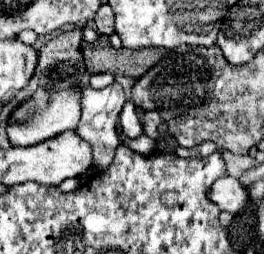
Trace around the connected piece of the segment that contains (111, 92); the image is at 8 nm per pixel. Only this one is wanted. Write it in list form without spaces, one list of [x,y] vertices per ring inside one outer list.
[[[111,83],[109,87],[103,87],[103,89],[93,89],[87,85],[81,87],[81,119],[75,133],[93,147],[95,151],[93,169],[97,171],[105,171],[113,161],[115,147],[119,145],[119,139],[115,133],[115,121],[123,109],[123,103],[125,103],[125,93],[119,83]]]

